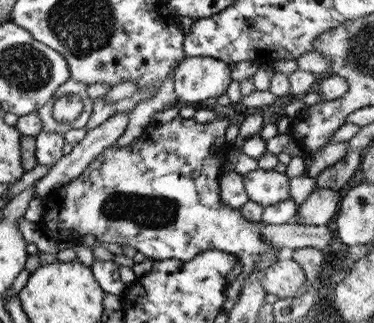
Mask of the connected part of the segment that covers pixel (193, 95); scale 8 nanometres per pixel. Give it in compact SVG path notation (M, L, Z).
M188 57L183 58L173 71L173 87L176 100L183 105L201 103L205 99L219 97L226 93L227 85L232 81L229 78L229 66L212 57Z

